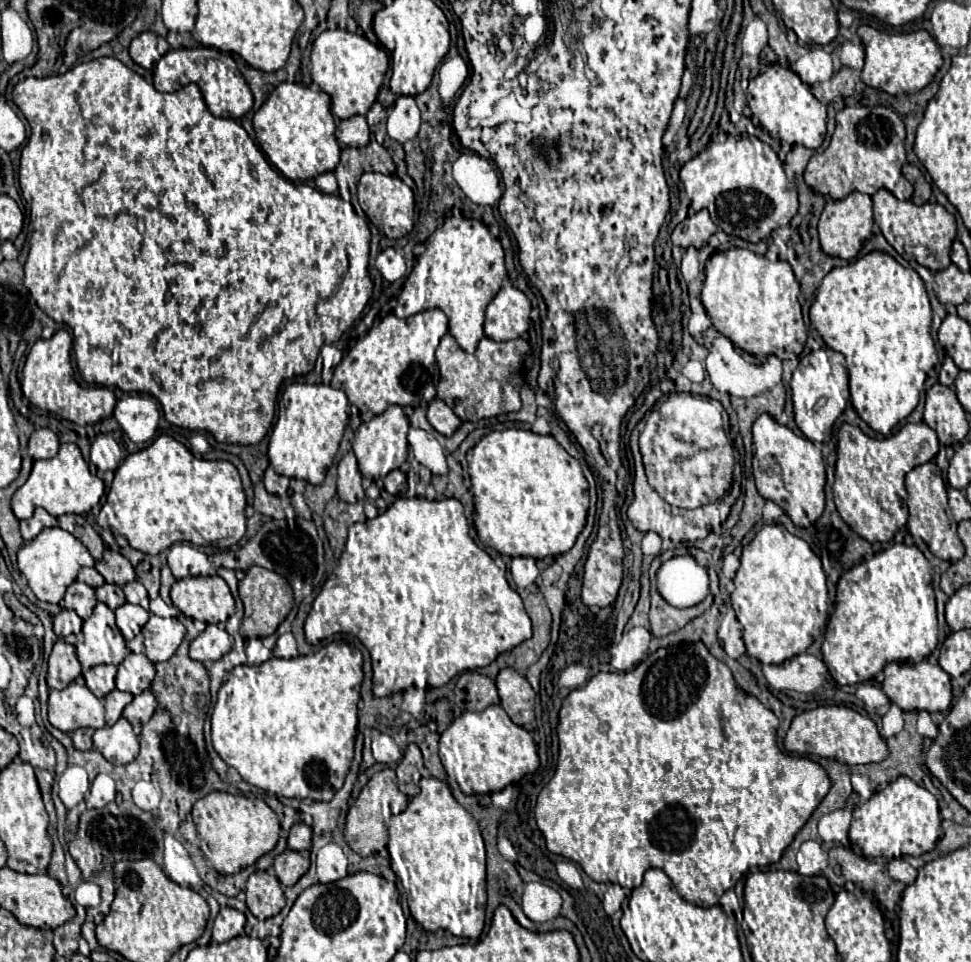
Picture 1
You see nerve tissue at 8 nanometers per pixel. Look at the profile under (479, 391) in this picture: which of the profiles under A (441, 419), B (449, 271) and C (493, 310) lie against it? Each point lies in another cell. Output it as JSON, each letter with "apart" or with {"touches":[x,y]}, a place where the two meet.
{"A":{"touches":[450,407]},"B":{"touches":[463,348]},"C":{"touches":[504,340]}}

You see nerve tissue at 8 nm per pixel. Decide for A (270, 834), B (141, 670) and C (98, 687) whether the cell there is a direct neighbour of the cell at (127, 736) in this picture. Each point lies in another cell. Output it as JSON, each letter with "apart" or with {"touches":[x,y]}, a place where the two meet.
{"A":"apart","B":"apart","C":"apart"}

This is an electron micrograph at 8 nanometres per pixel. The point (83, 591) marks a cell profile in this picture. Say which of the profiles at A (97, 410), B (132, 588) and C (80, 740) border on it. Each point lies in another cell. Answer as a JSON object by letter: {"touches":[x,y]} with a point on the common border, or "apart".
{"A":"apart","B":"apart","C":"apart"}

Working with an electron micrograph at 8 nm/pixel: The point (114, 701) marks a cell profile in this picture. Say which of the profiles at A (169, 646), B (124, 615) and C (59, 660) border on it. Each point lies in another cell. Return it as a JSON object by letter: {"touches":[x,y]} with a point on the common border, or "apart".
{"A":"apart","B":"apart","C":"apart"}

